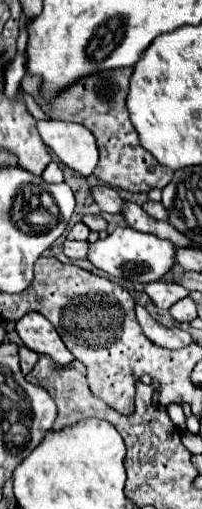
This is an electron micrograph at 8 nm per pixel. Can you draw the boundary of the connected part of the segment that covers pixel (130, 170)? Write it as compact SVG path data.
M133 68L129 70L109 70L109 74L93 74L93 78L85 78L85 82L77 82L69 94L61 94L53 106L45 106L41 98L37 98L37 78L25 78L21 80L21 88L29 92L43 112L49 118L57 120L67 120L67 122L77 122L85 126L97 140L99 148L99 164L95 168L95 176L107 184L107 186L117 186L129 192L147 192L151 188L161 188L169 178L173 176L173 170L165 170L141 144L137 142L137 132L133 130L133 124L129 122L129 114L125 108L125 94L129 88L129 78L131 78Z

